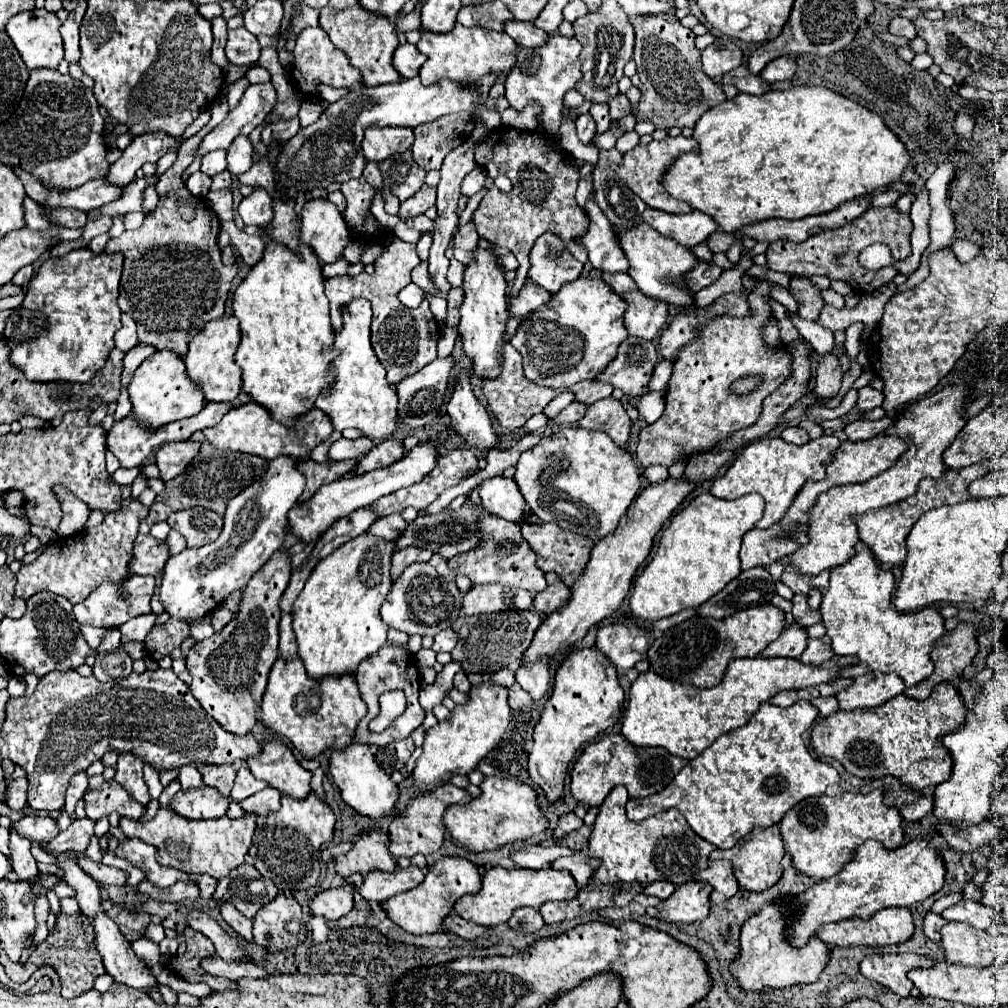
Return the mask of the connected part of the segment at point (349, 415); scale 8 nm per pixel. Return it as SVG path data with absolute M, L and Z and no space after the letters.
M352 299L342 307L342 329L336 333L336 347L342 349L342 353L334 361L338 375L330 395L320 397L316 401L316 407L330 417L332 427L336 431L356 427L362 431L362 435L370 439L384 439L398 429L396 425L398 397L396 391L386 383L386 371L372 353L370 319L372 309L366 299Z

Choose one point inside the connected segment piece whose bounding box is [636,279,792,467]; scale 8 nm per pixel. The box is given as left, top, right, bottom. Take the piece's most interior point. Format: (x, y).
(700, 410)

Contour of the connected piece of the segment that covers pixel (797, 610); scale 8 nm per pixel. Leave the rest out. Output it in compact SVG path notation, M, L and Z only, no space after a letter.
M796 593L794 599L792 599L792 615L794 615L794 621L804 625L804 627L810 627L814 623L820 623L822 617L820 617L820 611L816 609L810 609L810 605L806 603L806 595L804 593Z

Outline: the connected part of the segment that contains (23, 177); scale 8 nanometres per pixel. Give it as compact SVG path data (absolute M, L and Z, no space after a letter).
M14 169L14 173L22 181L28 197L52 207L74 207L82 211L92 211L120 199L124 193L124 187L110 185L106 179L94 179L76 189L58 191L58 189L46 189L44 185L40 185L40 181L36 181L36 177L32 177L24 169Z

